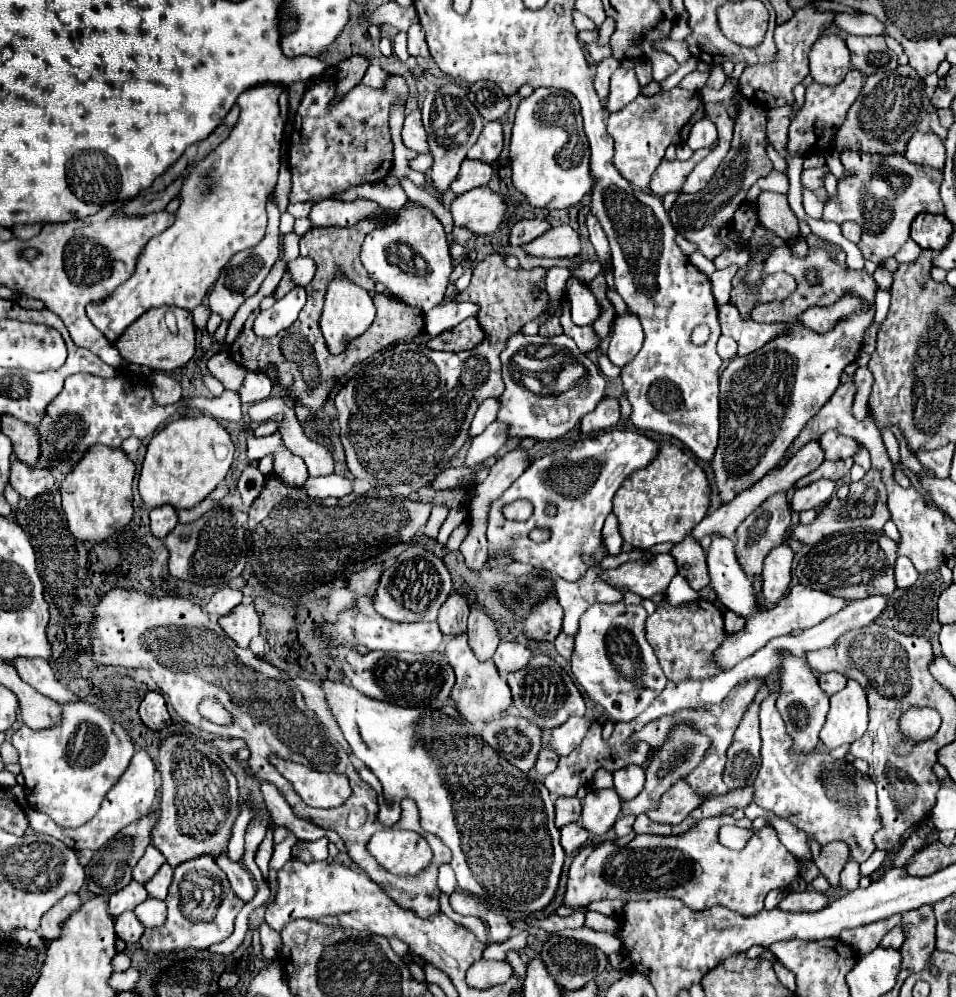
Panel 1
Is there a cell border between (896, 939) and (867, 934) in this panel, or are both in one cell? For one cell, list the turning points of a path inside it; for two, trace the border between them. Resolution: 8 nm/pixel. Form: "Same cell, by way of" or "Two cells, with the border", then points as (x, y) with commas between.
Two cells, with the border (879, 946), (880, 941), (882, 941), (882, 939), (894, 927), (900, 926)

